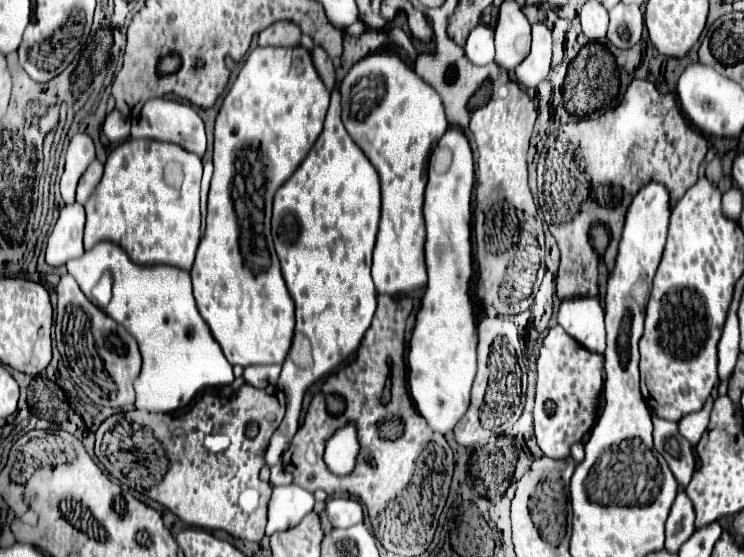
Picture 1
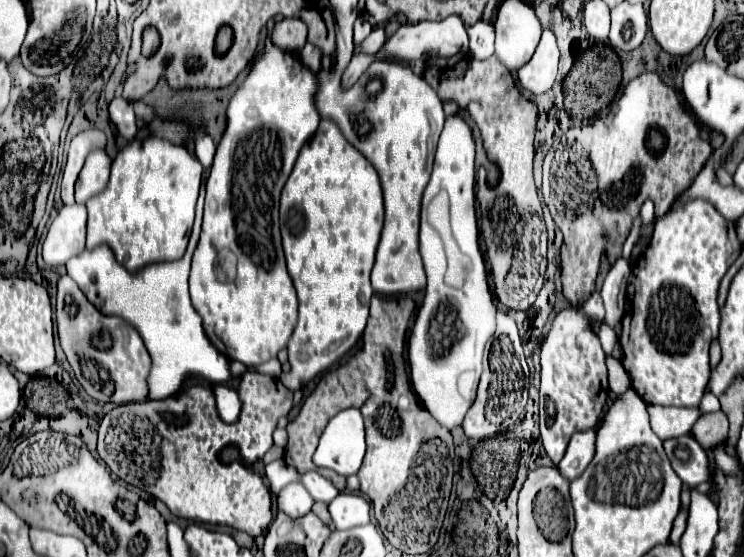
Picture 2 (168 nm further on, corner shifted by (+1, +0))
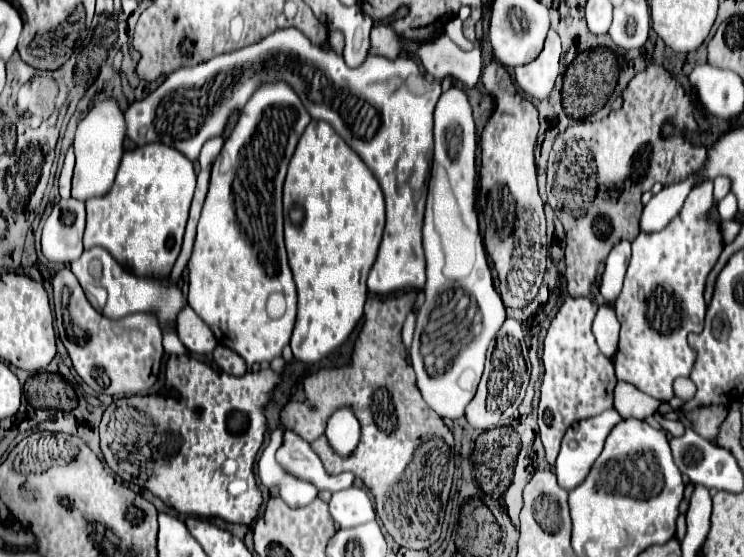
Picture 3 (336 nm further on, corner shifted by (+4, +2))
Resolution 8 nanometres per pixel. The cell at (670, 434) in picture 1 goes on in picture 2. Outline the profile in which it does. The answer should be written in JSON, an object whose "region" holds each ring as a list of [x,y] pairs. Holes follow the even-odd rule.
{"region":[[[692,435],[666,439],[664,451],[666,451],[676,475],[686,485],[698,487],[698,491],[702,493],[708,493],[711,490],[712,483],[704,482],[710,473],[708,471],[708,455]]]}

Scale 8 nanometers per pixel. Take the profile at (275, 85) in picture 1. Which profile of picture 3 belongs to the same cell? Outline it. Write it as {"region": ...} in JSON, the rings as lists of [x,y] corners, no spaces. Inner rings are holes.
{"region":[[[265,83],[243,107],[239,121],[225,141],[219,157],[213,163],[211,185],[203,205],[203,213],[197,227],[195,249],[189,259],[189,305],[193,311],[211,327],[217,341],[237,351],[247,365],[261,361],[273,361],[281,355],[283,347],[289,345],[291,331],[295,325],[295,283],[287,263],[283,243],[283,181],[289,159],[297,147],[301,133],[311,121],[297,93],[285,83]],[[271,293],[283,293],[287,299],[287,311],[279,319],[267,315],[265,303]]]}

